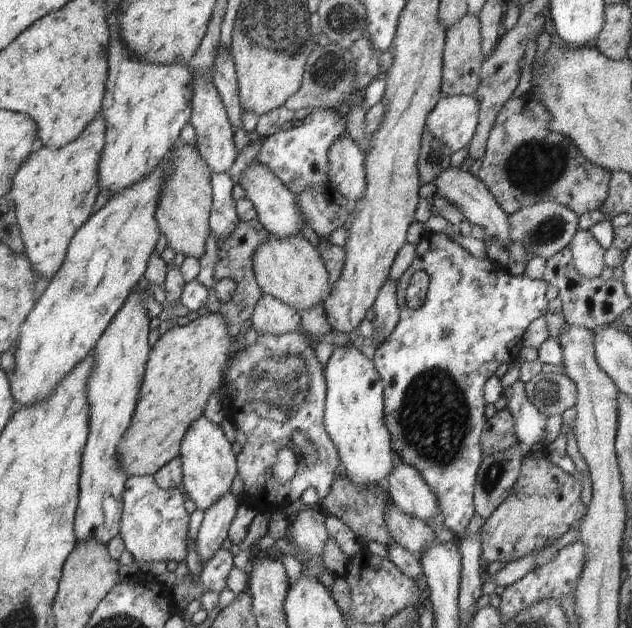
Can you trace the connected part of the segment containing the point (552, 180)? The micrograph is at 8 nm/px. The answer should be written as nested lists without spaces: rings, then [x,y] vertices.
[[[514,95],[498,111],[494,126],[487,138],[478,178],[507,215],[536,203],[555,202],[572,209],[580,216],[598,210],[608,196],[612,173],[590,162],[567,136],[551,131],[548,126],[549,120],[550,115],[541,102],[528,100],[524,103],[521,97],[517,98]]]

